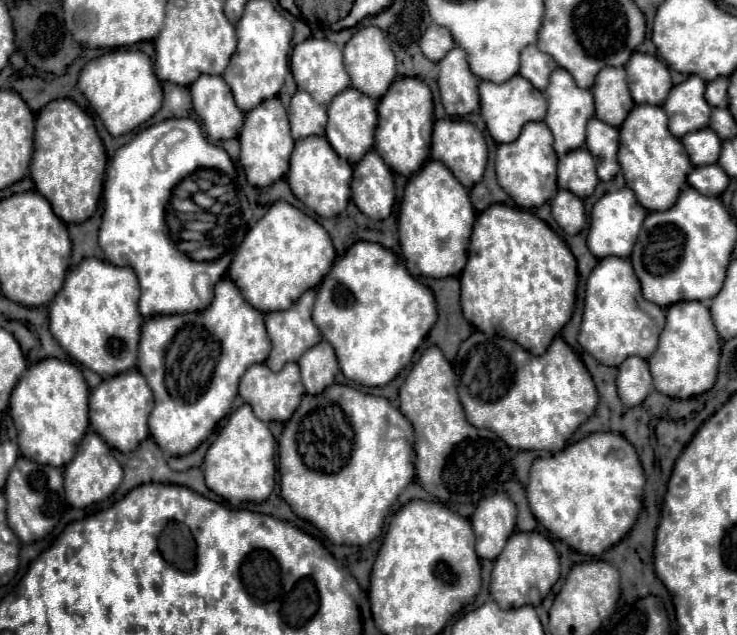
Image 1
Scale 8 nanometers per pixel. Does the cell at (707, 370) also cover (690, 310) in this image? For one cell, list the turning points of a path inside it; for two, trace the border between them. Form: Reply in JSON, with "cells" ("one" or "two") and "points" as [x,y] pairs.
{"cells":"one","points":[[714,354],[702,315]]}

